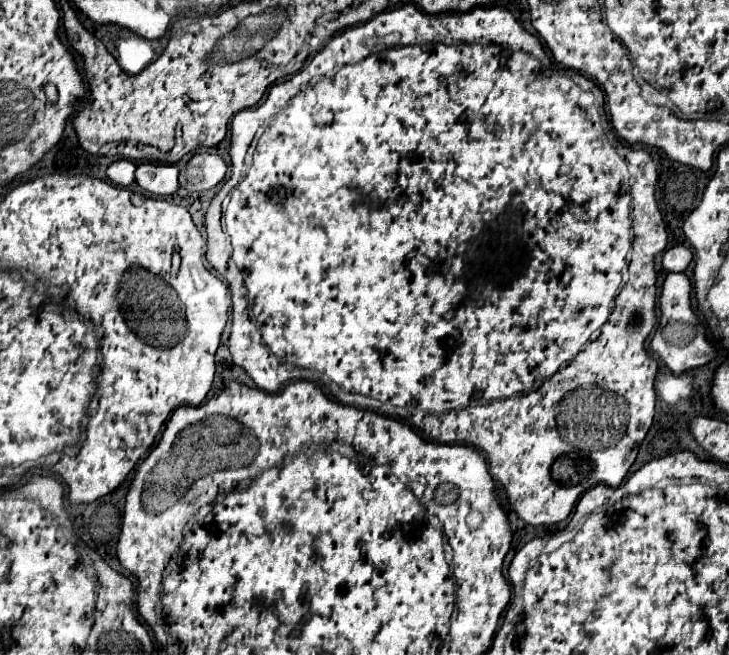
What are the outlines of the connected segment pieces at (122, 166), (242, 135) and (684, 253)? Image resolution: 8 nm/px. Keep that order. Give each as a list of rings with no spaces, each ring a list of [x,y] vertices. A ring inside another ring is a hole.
[[[118,159],[118,161],[114,161],[114,163],[106,169],[106,175],[108,175],[108,179],[110,179],[112,183],[126,187],[126,185],[134,183],[134,171],[136,171],[136,165],[134,165],[132,161],[128,161],[128,159]]]
[[[406,3],[406,5],[402,5],[402,7],[396,7],[396,9],[390,9],[390,11],[382,11],[382,13],[380,13],[380,15],[376,15],[376,17],[374,17],[374,19],[370,19],[370,21],[366,21],[366,23],[362,23],[362,25],[356,25],[356,27],[352,27],[352,29],[348,29],[348,33],[346,33],[346,31],[344,31],[344,33],[342,33],[342,35],[344,35],[344,37],[342,37],[342,39],[344,39],[344,45],[340,45],[340,47],[342,47],[342,51],[340,51],[340,57],[338,57],[338,53],[336,53],[336,49],[334,49],[334,51],[332,51],[332,55],[330,55],[330,51],[328,51],[328,55],[326,55],[326,63],[322,63],[322,65],[320,65],[320,63],[312,63],[312,62],[310,62],[310,63],[308,63],[308,64],[307,64],[307,65],[304,65],[304,67],[302,67],[302,70],[301,70],[301,71],[300,71],[300,72],[298,72],[298,73],[297,73],[297,74],[296,74],[296,75],[292,75],[292,77],[288,77],[288,79],[284,79],[284,81],[278,81],[278,83],[274,83],[274,85],[272,85],[272,87],[270,87],[270,89],[271,89],[271,90],[270,90],[270,91],[268,91],[268,97],[266,97],[266,101],[262,101],[262,103],[260,103],[260,105],[256,105],[256,107],[252,107],[252,109],[244,109],[244,111],[240,111],[240,113],[236,113],[236,115],[234,115],[234,119],[232,119],[232,129],[230,129],[230,133],[232,133],[232,135],[230,135],[230,165],[231,165],[231,173],[232,173],[232,175],[230,175],[230,179],[228,179],[228,181],[226,181],[226,183],[224,183],[224,185],[223,185],[223,187],[222,187],[222,189],[220,189],[220,191],[218,191],[218,193],[216,193],[216,197],[214,197],[214,199],[212,199],[212,203],[210,203],[210,207],[208,207],[208,211],[206,211],[206,235],[208,235],[208,241],[206,241],[206,259],[208,259],[208,263],[210,263],[210,265],[212,265],[212,267],[214,267],[214,269],[216,269],[216,273],[218,273],[218,275],[222,275],[222,277],[224,277],[224,279],[226,279],[226,281],[228,281],[228,285],[230,285],[230,293],[232,293],[232,335],[230,335],[230,343],[228,343],[228,347],[230,347],[230,353],[232,353],[232,361],[234,361],[234,363],[236,363],[236,365],[240,365],[240,367],[242,367],[242,369],[244,369],[244,371],[246,371],[246,373],[248,373],[248,375],[250,375],[250,377],[252,377],[252,381],[254,381],[254,383],[256,383],[256,385],[258,385],[258,387],[260,387],[260,389],[266,389],[266,391],[278,391],[278,389],[282,389],[282,385],[286,385],[286,383],[288,383],[288,381],[290,381],[290,379],[292,379],[292,373],[290,373],[290,365],[296,365],[296,367],[306,367],[306,369],[314,369],[314,371],[320,371],[320,373],[324,373],[324,375],[328,375],[328,377],[330,377],[330,379],[332,379],[332,381],[334,381],[334,383],[336,383],[336,385],[334,385],[334,387],[332,387],[332,383],[330,383],[330,385],[328,385],[328,387],[330,387],[330,389],[332,389],[332,395],[334,395],[334,397],[336,397],[336,399],[338,399],[338,401],[342,401],[342,403],[346,403],[346,405],[354,405],[354,397],[356,397],[356,393],[360,393],[360,395],[366,395],[366,397],[374,397],[374,399],[378,399],[378,401],[382,401],[382,403],[372,403],[372,399],[364,399],[364,397],[362,397],[362,407],[366,407],[366,409],[378,409],[378,411],[384,411],[384,413],[386,413],[386,405],[384,405],[384,403],[390,403],[390,405],[396,405],[396,407],[388,407],[388,415],[390,415],[390,417],[396,417],[396,419],[402,419],[402,421],[406,421],[406,423],[410,423],[410,425],[412,425],[412,427],[416,427],[416,429],[420,429],[420,431],[424,431],[424,433],[426,433],[426,437],[428,437],[428,439],[432,439],[432,441],[436,441],[436,443],[464,443],[464,445],[470,445],[470,447],[474,447],[474,449],[478,449],[478,451],[482,451],[482,453],[484,453],[484,455],[486,455],[486,459],[488,459],[488,467],[490,467],[490,475],[492,475],[492,477],[494,477],[494,479],[500,479],[500,483],[502,483],[502,487],[504,487],[504,491],[506,491],[506,495],[508,495],[508,501],[510,501],[510,505],[512,505],[512,507],[514,507],[514,511],[516,511],[516,513],[518,513],[518,517],[520,517],[520,519],[524,519],[524,521],[526,521],[526,523],[530,523],[530,525],[552,525],[552,523],[560,523],[560,521],[564,521],[564,519],[566,519],[566,517],[568,517],[568,515],[570,515],[570,513],[572,513],[572,507],[574,507],[574,503],[576,503],[576,501],[578,501],[578,497],[580,497],[580,495],[582,495],[582,493],[584,493],[584,491],[588,491],[588,489],[592,489],[592,487],[596,487],[596,485],[598,485],[598,483],[604,483],[604,485],[608,485],[608,487],[618,487],[618,485],[620,485],[620,483],[622,483],[622,479],[624,479],[624,477],[626,477],[626,473],[628,473],[628,471],[630,471],[630,467],[632,467],[632,463],[634,463],[634,461],[636,461],[636,455],[638,455],[638,447],[640,447],[640,443],[642,443],[642,441],[644,441],[644,437],[646,437],[646,433],[648,433],[648,429],[650,429],[650,425],[652,425],[652,419],[654,419],[654,407],[656,407],[656,393],[654,393],[654,377],[656,377],[656,375],[657,375],[657,372],[658,372],[658,363],[657,363],[657,362],[656,362],[656,361],[654,361],[654,359],[652,359],[652,357],[650,357],[650,355],[649,355],[649,354],[648,354],[648,352],[647,352],[647,349],[646,349],[646,348],[645,348],[645,346],[644,346],[644,342],[645,342],[645,340],[646,340],[646,339],[648,339],[648,335],[650,335],[650,333],[651,333],[651,331],[652,331],[652,329],[653,329],[653,328],[654,328],[654,327],[655,327],[655,325],[656,325],[656,324],[657,324],[657,316],[656,316],[656,312],[655,312],[655,311],[656,311],[656,306],[657,306],[657,301],[656,301],[656,269],[654,269],[654,257],[656,257],[656,253],[662,253],[662,249],[666,249],[666,245],[668,245],[668,231],[666,231],[666,223],[664,223],[664,219],[662,219],[662,215],[660,215],[660,211],[658,211],[658,205],[656,205],[656,199],[654,199],[654,189],[656,189],[656,181],[658,181],[658,171],[656,171],[656,163],[654,163],[654,161],[652,161],[652,157],[650,157],[650,155],[649,155],[649,153],[648,153],[648,152],[646,152],[646,151],[645,151],[645,150],[643,150],[643,149],[635,149],[635,148],[632,148],[632,147],[626,147],[626,146],[623,146],[623,145],[622,145],[622,144],[621,144],[621,143],[620,143],[620,142],[619,142],[619,141],[616,141],[616,142],[611,142],[611,141],[609,141],[609,140],[608,140],[608,139],[607,139],[607,134],[606,134],[606,133],[605,133],[605,131],[604,131],[604,129],[602,129],[602,123],[600,123],[600,115],[598,115],[598,109],[596,109],[596,105],[594,105],[594,95],[592,95],[592,93],[590,93],[590,91],[582,91],[582,89],[580,89],[580,87],[578,87],[578,85],[576,85],[576,83],[574,83],[574,81],[572,81],[572,79],[570,79],[570,77],[564,77],[564,75],[560,75],[560,73],[554,73],[554,71],[552,71],[552,63],[550,63],[550,58],[549,58],[549,57],[548,57],[548,55],[546,55],[546,51],[544,51],[544,47],[542,47],[542,43],[540,43],[540,39],[538,39],[538,37],[534,37],[534,35],[532,35],[532,33],[528,33],[528,31],[526,31],[526,29],[524,29],[524,27],[522,27],[522,25],[520,25],[520,23],[518,23],[518,21],[516,21],[516,19],[514,19],[514,17],[512,17],[512,13],[510,13],[510,11],[508,11],[508,9],[504,9],[504,7],[476,7],[476,9],[474,9],[474,11],[468,11],[468,13],[448,13],[448,15],[428,15],[428,13],[424,13],[424,11],[422,11],[422,9],[418,9],[418,7],[414,7],[414,5],[412,5],[412,3]],[[350,51],[352,51],[352,55],[360,55],[360,57],[362,57],[362,61],[360,61],[360,63],[358,63],[358,61],[352,61],[352,59],[350,59]],[[280,127],[296,127],[296,131],[280,131]],[[230,189],[232,189],[232,195],[230,195],[230,203],[228,203],[228,207],[226,207],[226,211],[223,211],[223,210],[222,210],[222,203],[223,203],[223,201],[224,201],[224,198],[225,198],[225,197],[226,197],[226,195],[228,195],[228,191],[230,191]],[[614,293],[618,293],[618,297],[616,297],[616,307],[614,307],[614,311],[612,311],[612,313],[610,313],[610,317],[608,317],[608,309],[610,309],[610,303],[612,303],[612,301],[614,301]],[[538,380],[542,380],[542,387],[538,387],[538,389],[534,389],[534,391],[532,391],[532,388],[533,388],[533,386],[534,386],[534,384],[535,384],[535,383],[536,383],[536,382],[537,382],[537,381],[538,381]],[[344,393],[348,393],[348,395],[350,395],[350,397],[348,397],[348,399],[344,399]]]
[[[674,245],[672,249],[664,251],[662,267],[666,271],[686,271],[690,261],[692,261],[692,251],[684,245]]]

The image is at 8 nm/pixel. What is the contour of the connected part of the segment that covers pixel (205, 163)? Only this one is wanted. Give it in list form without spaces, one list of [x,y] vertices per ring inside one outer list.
[[[196,153],[180,175],[180,187],[188,191],[206,191],[216,187],[226,175],[226,163],[214,153]]]

